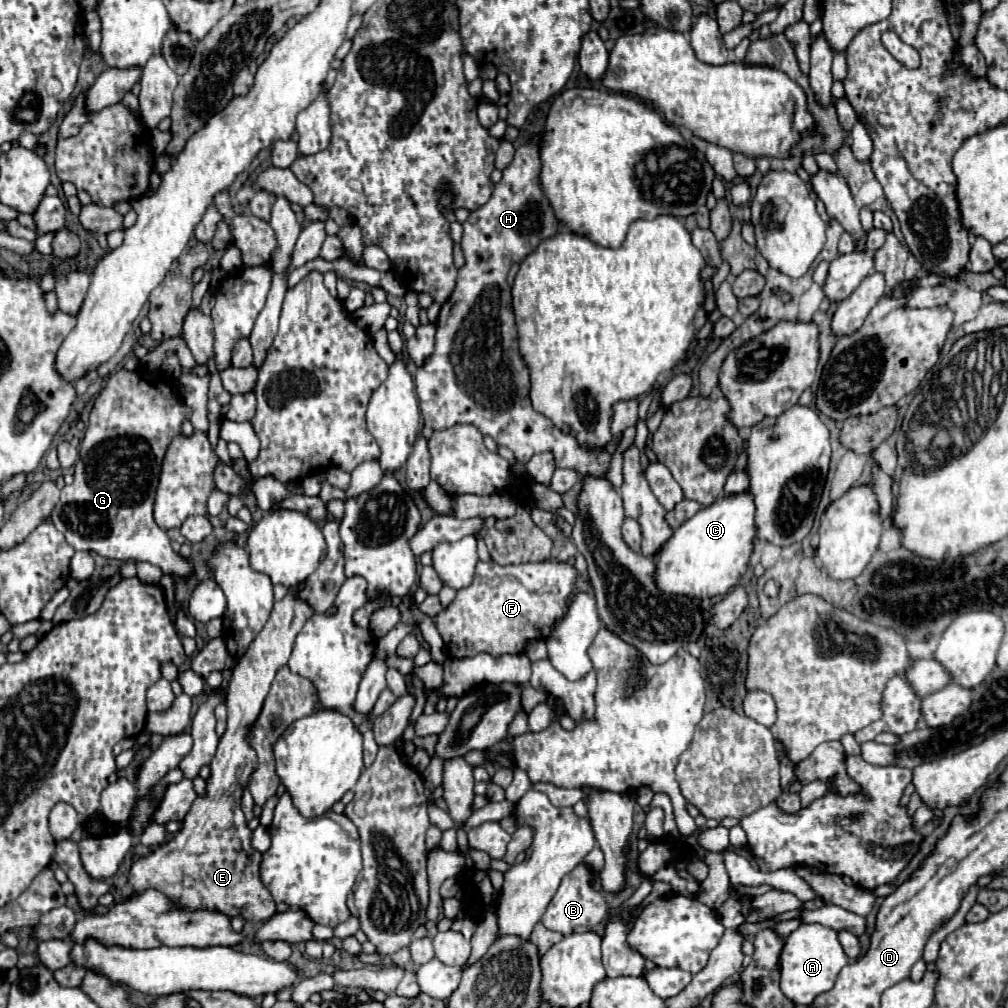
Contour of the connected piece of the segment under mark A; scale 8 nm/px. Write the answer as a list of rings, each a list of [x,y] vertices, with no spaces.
[[[800,925],[784,939],[784,947],[780,951],[780,989],[796,1005],[810,1005],[816,995],[834,987],[836,977],[846,963],[848,957],[834,929],[824,925]]]

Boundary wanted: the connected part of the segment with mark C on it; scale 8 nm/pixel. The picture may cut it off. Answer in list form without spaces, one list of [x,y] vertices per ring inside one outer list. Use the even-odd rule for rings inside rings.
[[[740,493],[712,503],[674,529],[672,539],[654,555],[656,587],[664,593],[698,599],[726,595],[746,573],[748,559],[754,551],[754,511],[752,495]]]

